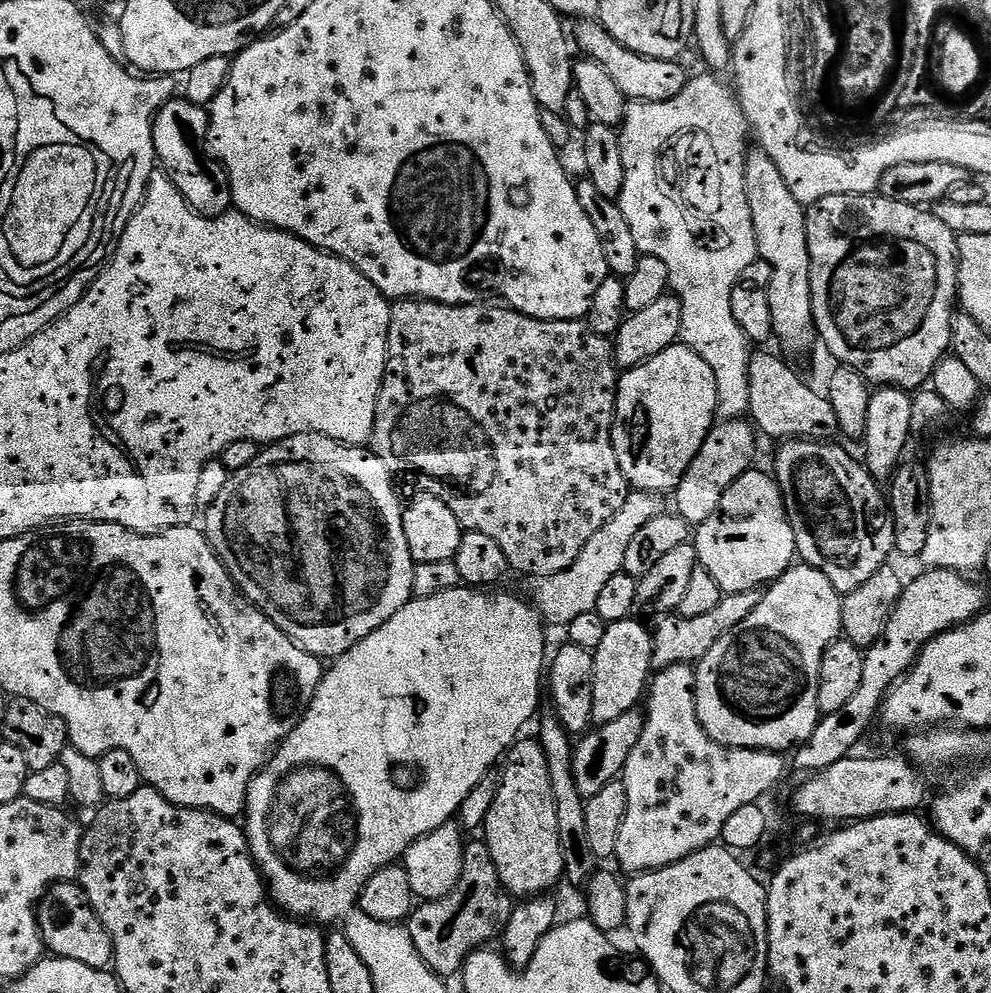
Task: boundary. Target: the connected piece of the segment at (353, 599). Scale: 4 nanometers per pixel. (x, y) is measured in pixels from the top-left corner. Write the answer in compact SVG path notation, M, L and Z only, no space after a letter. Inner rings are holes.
M307 432L306 434L294 434L285 440L279 440L277 444L269 444L261 451L250 466L242 470L231 473L226 482L226 490L222 490L218 502L207 509L208 528L206 535L208 541L212 543L212 548L216 551L220 561L228 567L228 572L232 575L232 580L237 588L247 596L248 600L262 609L265 614L282 629L289 638L295 640L301 648L304 648L312 656L317 658L338 658L346 654L366 634L374 634L378 626L385 624L402 606L406 606L408 601L413 599L412 587L414 586L414 570L416 564L410 554L410 546L406 546L406 530L404 529L404 508L400 500L396 497L397 485L394 477L388 468L378 458L376 453L365 450L360 446L349 446L340 444L337 440L332 440L329 436L323 436L317 432Z

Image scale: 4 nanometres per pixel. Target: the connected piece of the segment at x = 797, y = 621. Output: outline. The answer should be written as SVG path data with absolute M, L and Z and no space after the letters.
M800 562L780 575L779 578L761 595L758 606L746 618L746 622L738 622L730 634L718 638L714 646L710 646L708 653L695 665L696 670L696 709L698 710L698 722L702 730L714 742L718 742L727 748L757 748L760 752L787 753L795 749L797 745L805 744L810 738L810 734L816 732L816 727L820 725L821 710L818 706L818 682L820 681L820 671L822 670L822 654L833 642L841 639L842 636L842 606L840 605L842 596L830 586L830 578L822 574L822 570L812 568L806 563Z

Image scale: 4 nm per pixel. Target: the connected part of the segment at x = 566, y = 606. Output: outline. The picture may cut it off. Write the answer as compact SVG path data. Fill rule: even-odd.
M629 491L622 510L618 510L618 514L614 514L614 518L610 518L610 522L606 522L606 526L602 526L602 530L598 530L598 534L590 538L590 542L586 542L586 550L578 554L578 562L574 562L570 570L562 570L562 574L546 576L535 581L534 604L549 625L568 626L574 622L574 618L596 611L598 597L605 589L606 582L615 575L623 573L626 549L630 546L634 534L638 534L638 530L642 530L642 526L646 526L650 518L662 515L660 500L661 497L655 492Z

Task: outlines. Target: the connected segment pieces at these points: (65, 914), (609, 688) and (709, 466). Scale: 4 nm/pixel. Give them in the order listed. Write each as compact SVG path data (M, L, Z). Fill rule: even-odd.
M61 882L52 885L36 909L40 923L40 937L44 939L45 949L52 956L70 958L85 966L107 969L113 963L112 939L102 926L98 914L90 906L83 888L76 882Z
M635 618L614 621L607 625L602 642L592 652L594 658L594 710L592 723L599 726L622 718L622 714L633 711L636 704L645 699L650 677L653 675L653 633Z
M747 419L725 420L717 423L709 432L702 450L690 462L682 482L674 493L676 499L675 515L681 516L690 526L699 526L718 510L726 490L742 478L753 467L752 459L756 456L756 436L758 432Z

